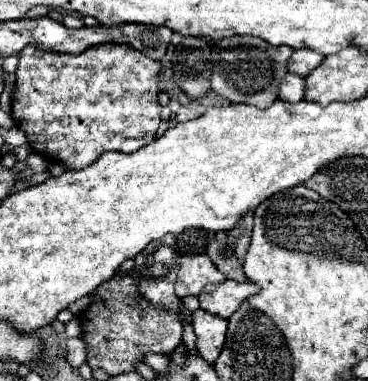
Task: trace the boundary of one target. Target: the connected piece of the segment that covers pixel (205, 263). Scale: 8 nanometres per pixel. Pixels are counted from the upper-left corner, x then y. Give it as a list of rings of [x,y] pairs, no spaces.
[[[184,255],[180,257],[180,269],[176,277],[176,295],[198,295],[208,283],[222,283],[226,277],[214,267],[208,255]]]

